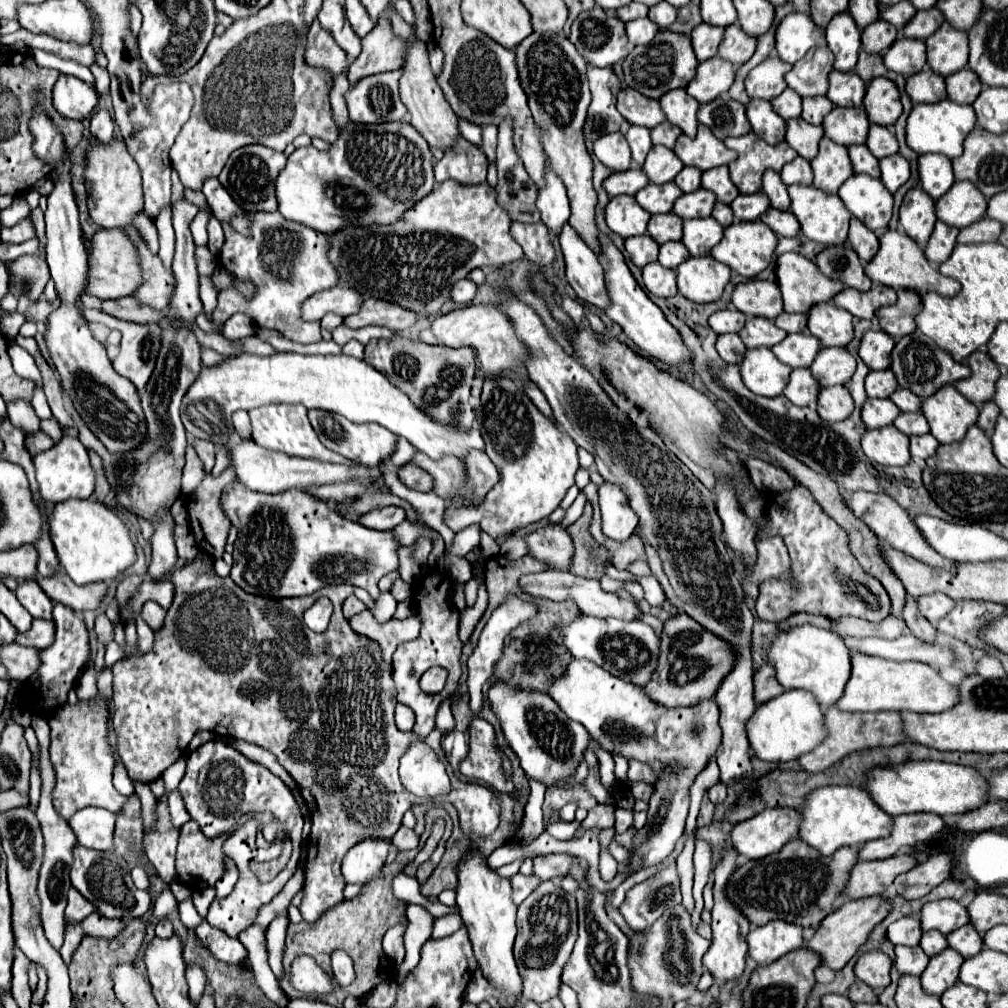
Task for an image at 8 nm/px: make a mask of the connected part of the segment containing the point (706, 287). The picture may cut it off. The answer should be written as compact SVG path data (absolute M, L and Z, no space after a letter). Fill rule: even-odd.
M690 257L678 265L678 291L694 303L718 301L730 281L730 267L708 257Z

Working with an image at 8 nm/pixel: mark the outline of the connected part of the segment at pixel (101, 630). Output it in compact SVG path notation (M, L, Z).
M100 613L98 617L96 617L96 635L98 635L98 639L106 645L106 643L110 643L112 641L112 637L114 637L114 633L112 633L112 623L108 621L108 617L104 615L104 613Z

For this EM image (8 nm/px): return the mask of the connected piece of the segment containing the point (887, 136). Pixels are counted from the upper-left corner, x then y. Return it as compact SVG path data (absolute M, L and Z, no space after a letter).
M870 123L870 133L868 133L868 139L866 139L866 147L870 149L870 153L876 159L898 153L896 135L888 127L882 127L882 125L876 125L876 123Z

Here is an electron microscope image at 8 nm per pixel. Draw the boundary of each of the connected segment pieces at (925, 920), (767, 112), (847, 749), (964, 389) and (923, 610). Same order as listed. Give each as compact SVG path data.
M940 899L940 901L924 903L920 923L922 923L922 931L936 929L936 931L948 935L954 929L970 923L970 917L968 917L966 907L962 907L958 901Z
M752 99L746 107L746 115L752 125L752 131L758 137L762 137L766 143L778 145L784 141L786 121L770 107L770 101Z
M828 707L824 711L824 727L828 731L826 739L814 747L812 751L798 757L798 765L804 771L816 773L824 771L836 761L840 761L844 755L858 751L858 749L870 749L870 747L890 747L900 743L906 735L902 733L902 719L896 711L878 711L878 713L846 713L838 711L836 707Z
M974 351L968 357L968 365L972 369L972 375L958 381L954 387L972 403L982 405L994 397L994 385L1000 377L1000 369L986 351Z
M944 593L922 595L916 599L916 603L918 603L918 613L926 617L932 625L936 625L936 621L942 619L954 607L954 599L946 597Z

